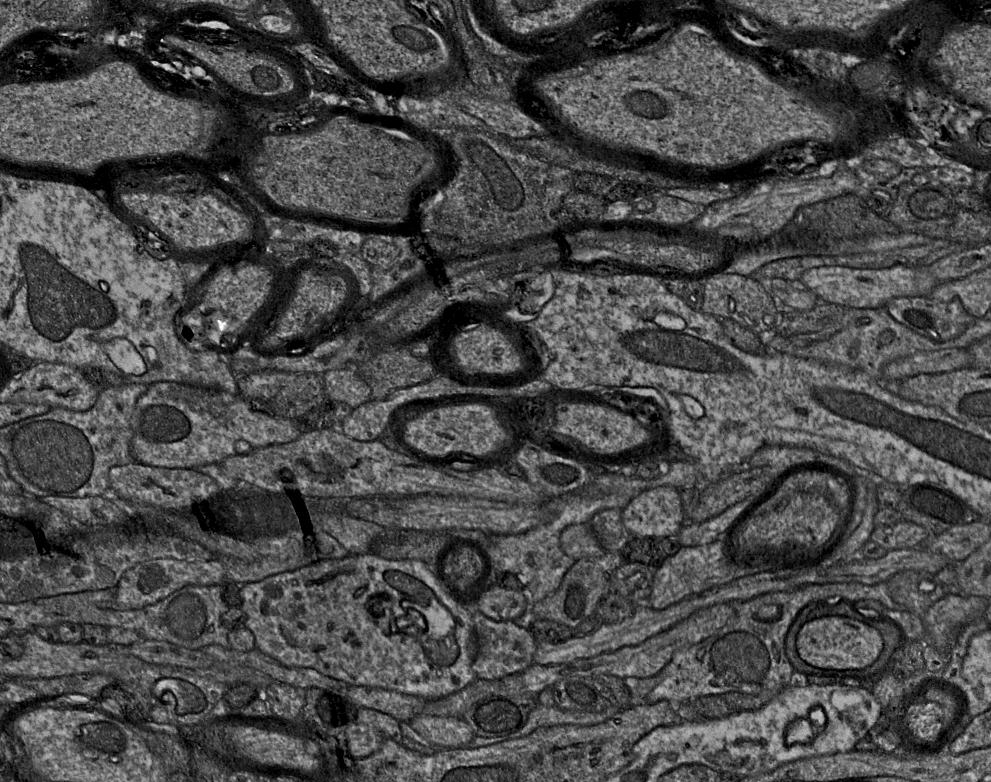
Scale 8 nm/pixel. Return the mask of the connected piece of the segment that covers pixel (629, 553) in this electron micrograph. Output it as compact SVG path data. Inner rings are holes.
M631 535L620 551L624 562L642 563L650 567L660 567L666 559L658 539Z

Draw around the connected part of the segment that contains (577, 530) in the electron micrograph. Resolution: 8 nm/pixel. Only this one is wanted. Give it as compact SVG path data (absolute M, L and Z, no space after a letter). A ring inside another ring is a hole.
M590 524L569 525L561 534L560 544L564 553L575 561L585 557L600 557L605 552Z

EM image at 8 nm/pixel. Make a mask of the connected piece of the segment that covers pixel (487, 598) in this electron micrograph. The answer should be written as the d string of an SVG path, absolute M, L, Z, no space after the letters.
M493 585L487 588L473 608L494 621L514 621L525 612L527 602L522 590Z

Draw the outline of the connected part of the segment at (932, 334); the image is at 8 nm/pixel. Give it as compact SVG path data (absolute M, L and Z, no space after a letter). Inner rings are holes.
M929 296L897 297L888 301L885 307L897 322L936 342L946 342L958 337L975 321L959 300L942 302Z

